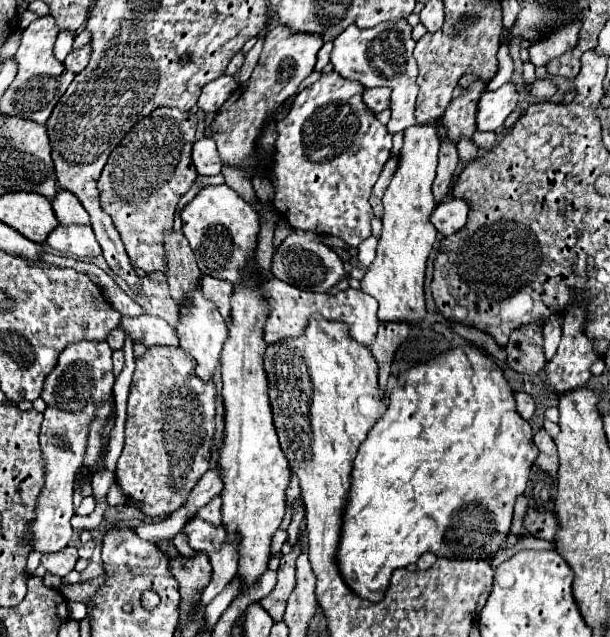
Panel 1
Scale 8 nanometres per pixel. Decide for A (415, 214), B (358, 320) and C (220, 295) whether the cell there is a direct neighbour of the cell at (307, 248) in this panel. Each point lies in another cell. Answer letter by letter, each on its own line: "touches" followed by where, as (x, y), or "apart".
A: apart
B: touches (297, 286)
C: apart

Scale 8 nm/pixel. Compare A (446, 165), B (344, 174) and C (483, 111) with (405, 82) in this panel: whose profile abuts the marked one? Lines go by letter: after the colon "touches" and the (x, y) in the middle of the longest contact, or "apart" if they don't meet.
A: apart
B: touches (348, 78)
C: apart

